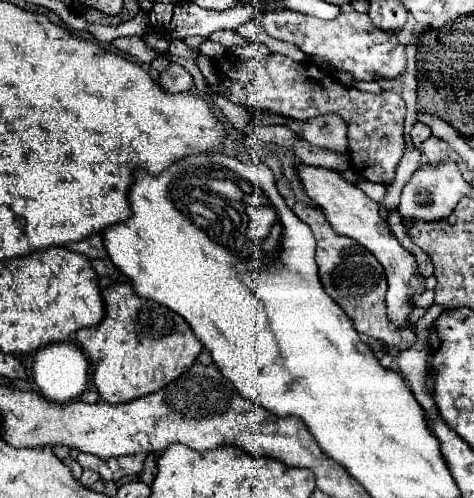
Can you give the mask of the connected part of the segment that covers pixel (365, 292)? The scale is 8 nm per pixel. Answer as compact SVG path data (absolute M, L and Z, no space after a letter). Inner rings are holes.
M296 203L292 207L294 215L302 219L306 225L310 225L318 245L316 245L316 263L318 263L318 273L320 281L326 289L326 293L344 309L344 313L354 321L354 329L358 333L370 335L374 339L384 341L385 345L400 345L400 331L392 323L388 323L386 315L386 275L380 265L380 261L360 243L356 243L350 237L338 235L332 231L328 225L324 213L318 207Z

